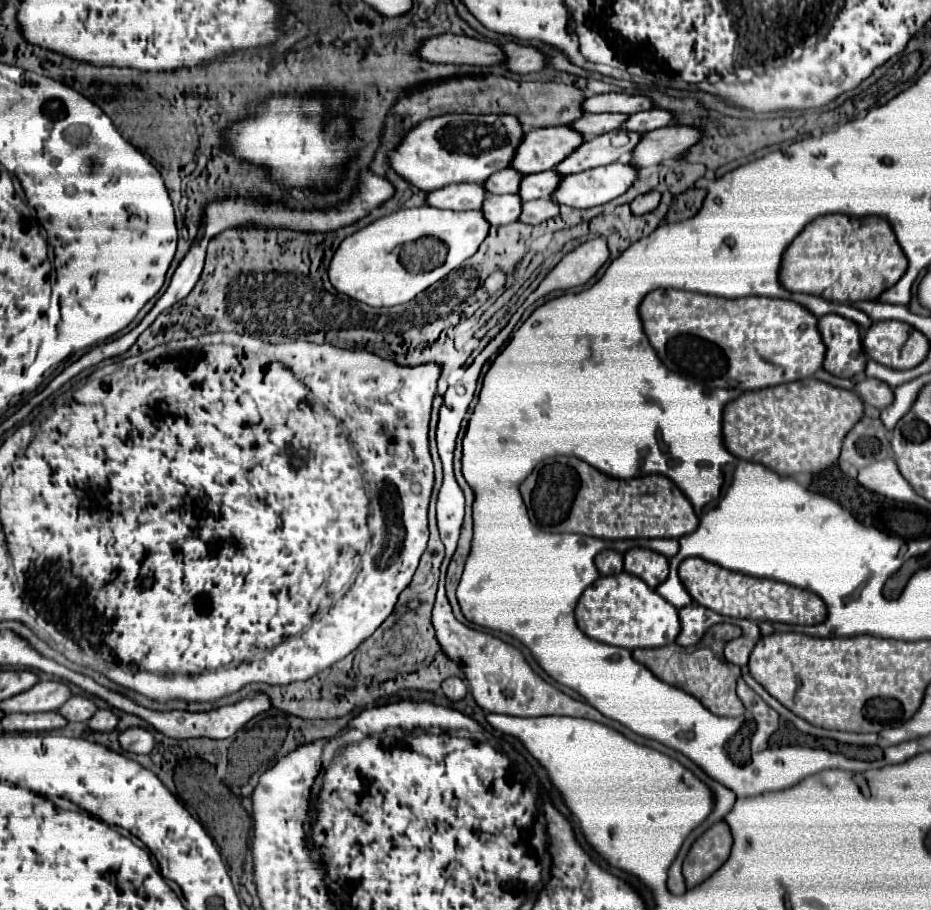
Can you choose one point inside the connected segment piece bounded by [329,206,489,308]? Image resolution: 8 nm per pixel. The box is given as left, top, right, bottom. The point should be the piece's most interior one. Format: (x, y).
(364, 267)

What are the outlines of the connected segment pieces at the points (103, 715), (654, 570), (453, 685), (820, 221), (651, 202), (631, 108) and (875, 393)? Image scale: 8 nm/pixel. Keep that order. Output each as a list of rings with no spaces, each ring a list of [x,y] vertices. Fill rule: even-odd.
[[[97,710],[91,718],[89,718],[89,722],[87,722],[87,726],[93,730],[93,732],[111,732],[115,726],[117,726],[117,716],[111,712],[111,710]]]
[[[631,548],[625,552],[625,570],[643,578],[647,586],[657,588],[669,574],[669,560],[647,548]]]
[[[449,678],[447,682],[443,682],[443,692],[449,700],[457,702],[457,700],[463,700],[465,694],[467,694],[467,686],[461,678]]]
[[[829,214],[813,220],[785,250],[779,282],[789,292],[813,294],[833,302],[859,302],[877,298],[907,270],[907,258],[887,220],[867,216],[849,218]]]
[[[653,190],[653,192],[647,192],[647,194],[637,196],[629,206],[631,206],[631,212],[635,216],[641,216],[641,214],[647,214],[647,212],[655,210],[655,206],[659,204],[659,200],[661,200],[661,194]]]
[[[611,92],[611,94],[597,94],[589,96],[581,102],[581,110],[585,114],[637,114],[641,110],[651,110],[651,100],[645,96],[629,96],[625,92]]]
[[[877,378],[857,380],[853,386],[853,392],[863,400],[863,404],[875,406],[879,410],[887,408],[893,402],[893,390],[885,382],[879,382]]]

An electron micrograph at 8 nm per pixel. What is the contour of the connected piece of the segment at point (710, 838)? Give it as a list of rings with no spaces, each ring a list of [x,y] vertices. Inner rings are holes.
[[[717,822],[695,840],[683,862],[683,876],[687,888],[693,888],[707,880],[727,860],[729,852],[731,832],[725,822]]]

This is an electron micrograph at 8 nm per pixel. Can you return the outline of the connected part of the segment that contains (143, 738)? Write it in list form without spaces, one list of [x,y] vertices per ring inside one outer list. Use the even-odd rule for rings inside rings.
[[[129,728],[119,736],[119,744],[125,752],[147,754],[153,748],[153,734],[143,728]]]

